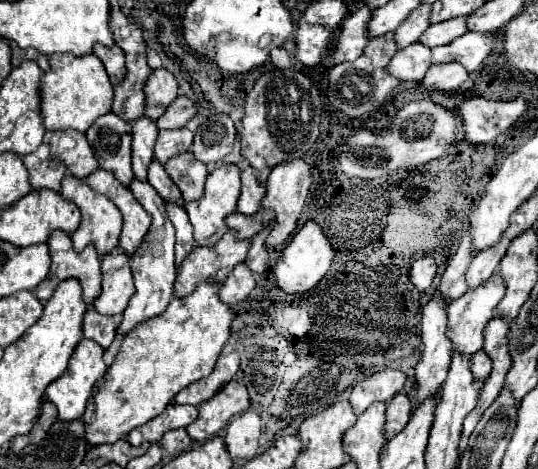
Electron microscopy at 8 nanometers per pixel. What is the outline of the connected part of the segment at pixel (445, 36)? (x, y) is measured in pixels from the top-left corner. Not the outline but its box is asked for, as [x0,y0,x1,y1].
[420,16,466,48]

